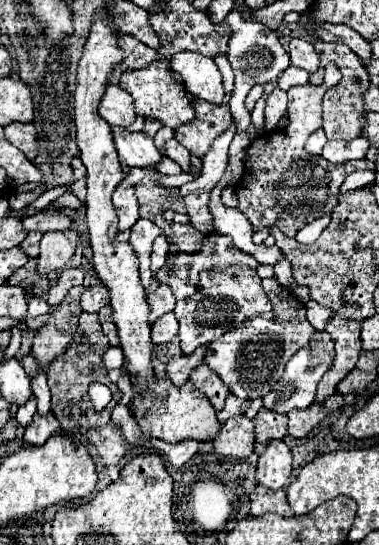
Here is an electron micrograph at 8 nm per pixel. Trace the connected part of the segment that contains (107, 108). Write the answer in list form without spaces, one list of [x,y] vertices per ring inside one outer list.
[[[108,84],[98,112],[110,126],[126,128],[136,120],[134,98],[126,90],[122,90],[120,86],[114,86],[114,84]]]

